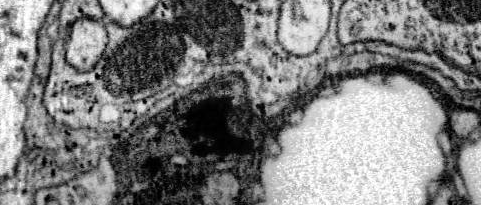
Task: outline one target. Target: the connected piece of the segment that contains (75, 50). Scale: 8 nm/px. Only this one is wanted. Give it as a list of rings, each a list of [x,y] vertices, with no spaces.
[[[77,19],[71,25],[69,39],[65,43],[65,59],[77,71],[89,71],[97,65],[107,45],[107,33],[103,23],[93,19]]]

